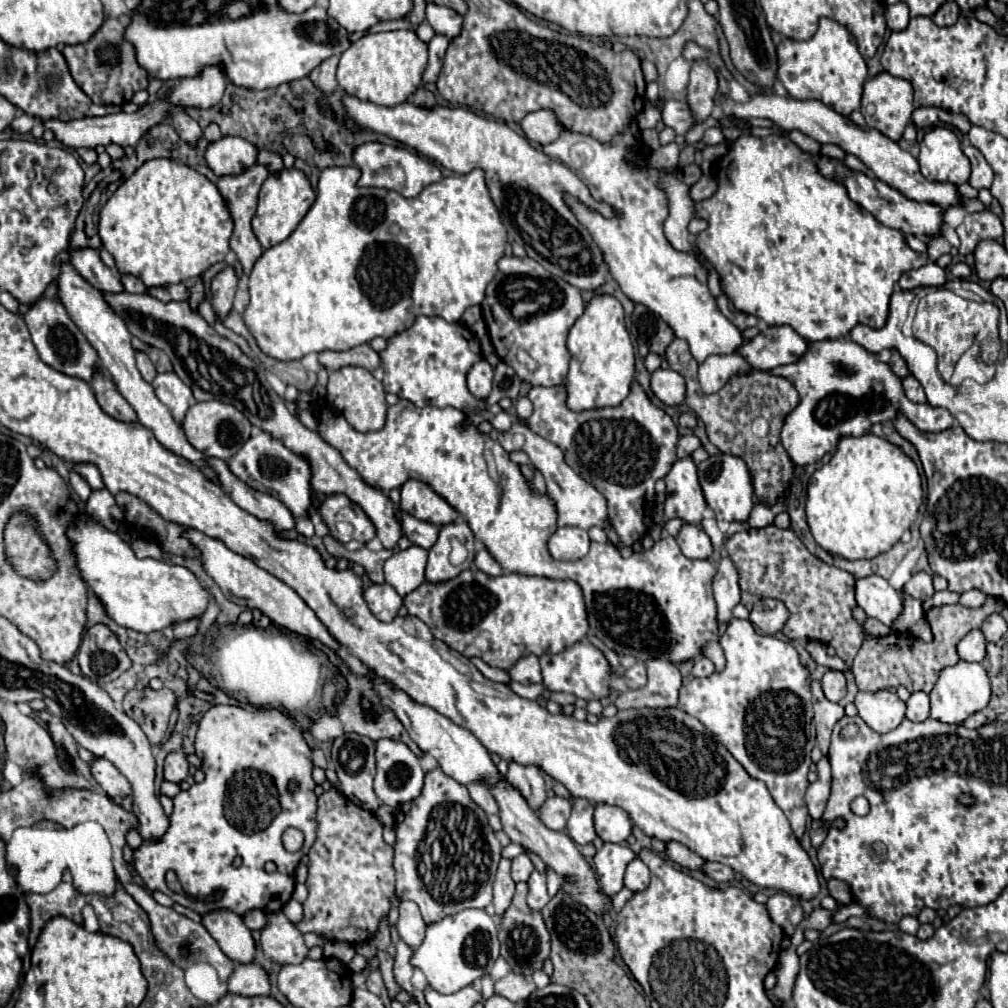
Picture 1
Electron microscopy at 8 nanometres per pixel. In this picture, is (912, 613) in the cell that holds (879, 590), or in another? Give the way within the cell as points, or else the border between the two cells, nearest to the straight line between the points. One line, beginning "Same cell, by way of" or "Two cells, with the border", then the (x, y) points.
Two cells, with the border (892, 628), (893, 624), (896, 623), (898, 619), (900, 619), (901, 614), (904, 612), (903, 596)

